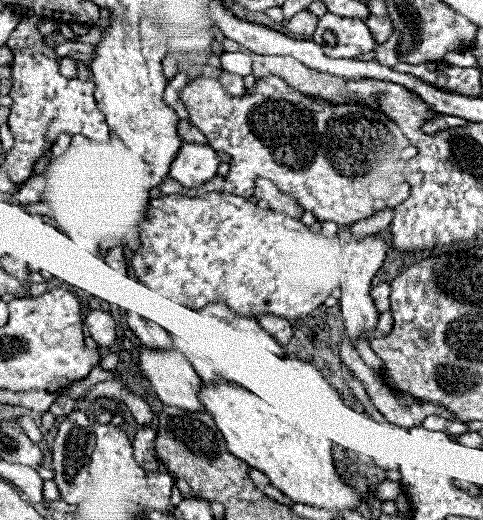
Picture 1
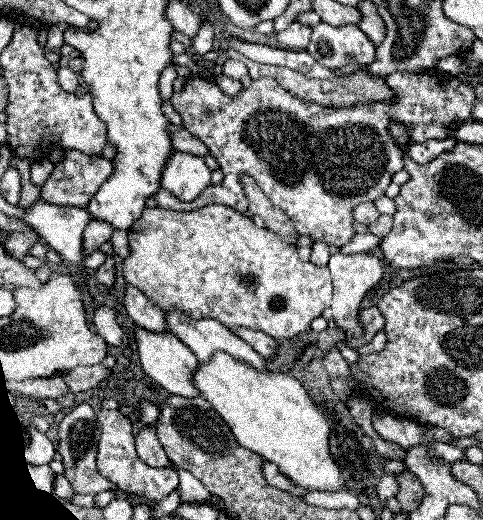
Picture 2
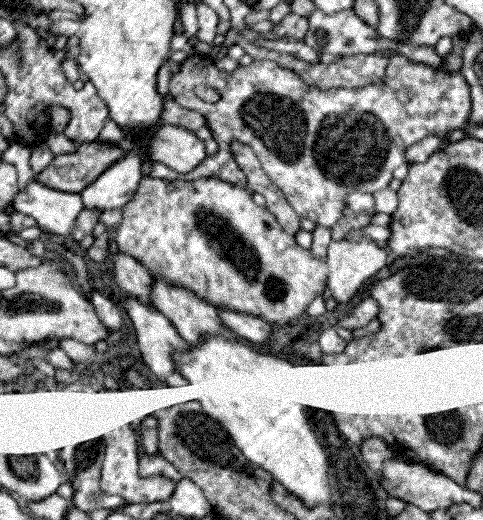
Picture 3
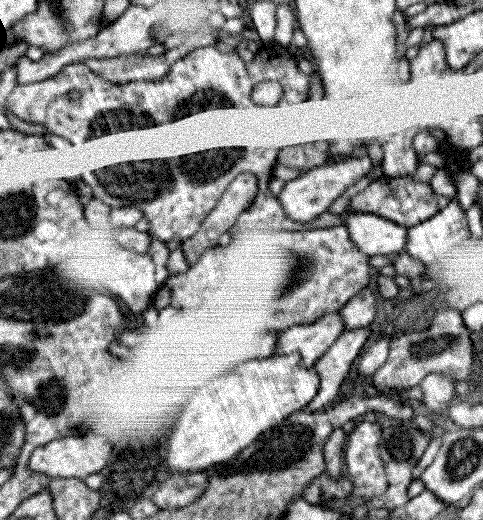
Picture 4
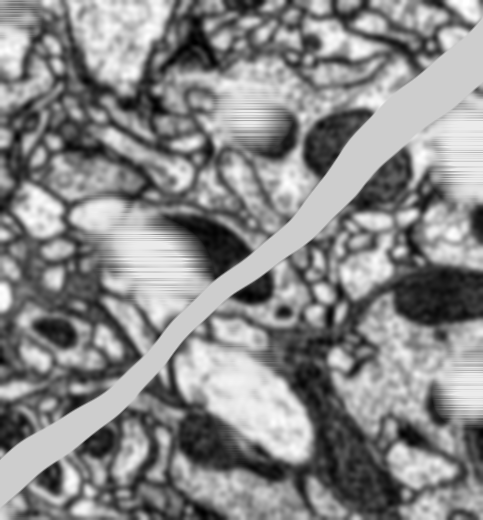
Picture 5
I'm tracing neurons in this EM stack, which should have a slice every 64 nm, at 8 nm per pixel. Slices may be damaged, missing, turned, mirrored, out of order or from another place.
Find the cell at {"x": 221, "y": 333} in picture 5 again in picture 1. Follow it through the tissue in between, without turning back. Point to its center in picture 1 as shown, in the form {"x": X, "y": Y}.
{"x": 281, "y": 329}

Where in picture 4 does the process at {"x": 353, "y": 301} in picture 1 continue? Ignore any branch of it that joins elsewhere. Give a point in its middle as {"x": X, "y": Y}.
{"x": 130, "y": 276}

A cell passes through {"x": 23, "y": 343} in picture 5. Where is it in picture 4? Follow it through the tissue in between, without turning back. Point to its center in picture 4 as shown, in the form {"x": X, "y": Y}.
{"x": 437, "y": 390}

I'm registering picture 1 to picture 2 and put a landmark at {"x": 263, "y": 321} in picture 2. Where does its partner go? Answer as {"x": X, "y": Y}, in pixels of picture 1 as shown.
{"x": 272, "y": 299}

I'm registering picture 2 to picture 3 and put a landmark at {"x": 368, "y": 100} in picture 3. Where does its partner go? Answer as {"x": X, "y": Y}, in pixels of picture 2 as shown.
{"x": 369, "y": 111}

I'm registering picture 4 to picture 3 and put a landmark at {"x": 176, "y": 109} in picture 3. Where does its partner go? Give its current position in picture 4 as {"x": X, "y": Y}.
{"x": 309, "y": 147}

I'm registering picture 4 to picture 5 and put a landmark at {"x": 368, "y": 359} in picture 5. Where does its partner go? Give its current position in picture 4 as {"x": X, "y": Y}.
{"x": 123, "y": 357}

